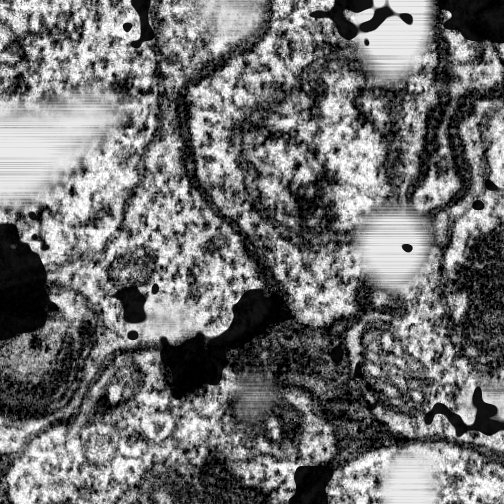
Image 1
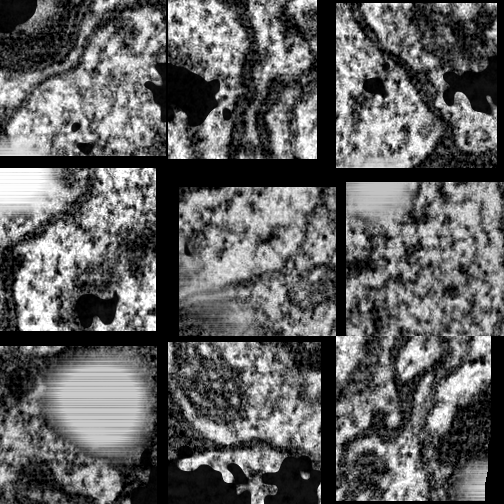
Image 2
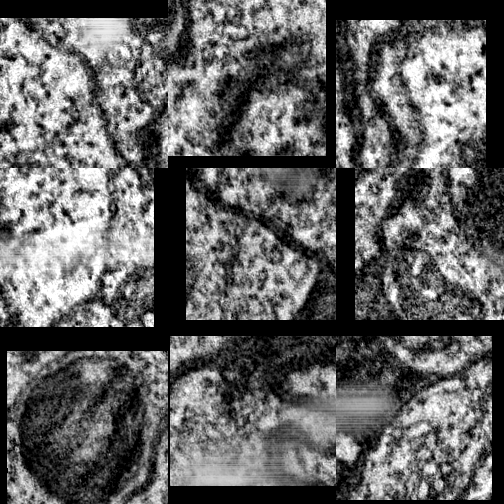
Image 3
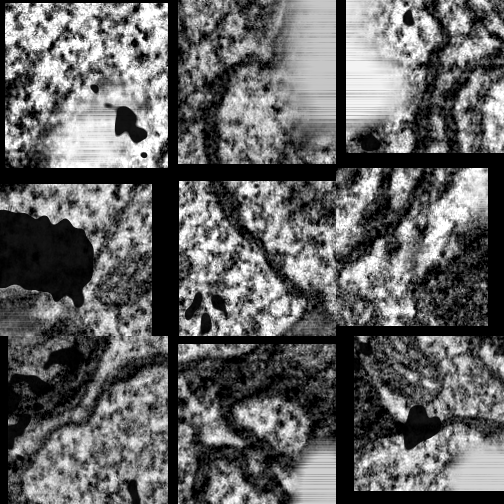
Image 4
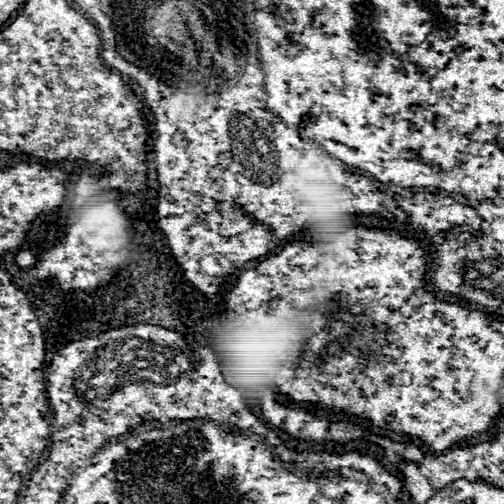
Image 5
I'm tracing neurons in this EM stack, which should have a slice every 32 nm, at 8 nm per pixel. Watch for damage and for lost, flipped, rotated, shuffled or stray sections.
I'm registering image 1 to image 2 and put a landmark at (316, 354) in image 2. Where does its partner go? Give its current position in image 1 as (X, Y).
(499, 349)

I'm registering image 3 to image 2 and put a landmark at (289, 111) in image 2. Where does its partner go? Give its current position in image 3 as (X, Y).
(401, 73)

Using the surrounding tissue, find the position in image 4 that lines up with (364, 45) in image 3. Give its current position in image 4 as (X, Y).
(461, 66)

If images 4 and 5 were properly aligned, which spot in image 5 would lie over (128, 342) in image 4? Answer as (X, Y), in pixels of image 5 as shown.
(178, 112)

